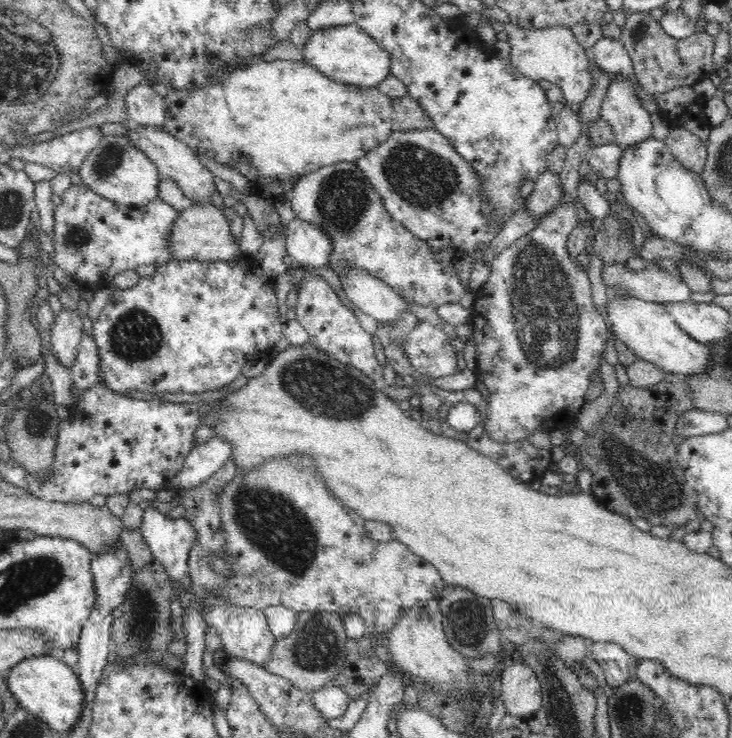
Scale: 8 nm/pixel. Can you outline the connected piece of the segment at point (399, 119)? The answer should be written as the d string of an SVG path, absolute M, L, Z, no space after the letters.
M409 95L394 99L393 108L396 114L395 130L422 131L434 129L433 119L421 108L421 105Z

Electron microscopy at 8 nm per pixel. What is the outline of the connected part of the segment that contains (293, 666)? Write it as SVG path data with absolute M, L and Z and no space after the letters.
M308 611L297 614L294 632L284 639L278 639L272 650L272 658L264 664L264 669L292 681L296 687L307 693L325 684L334 683L334 678L342 672L346 664L348 636L343 618L334 612Z

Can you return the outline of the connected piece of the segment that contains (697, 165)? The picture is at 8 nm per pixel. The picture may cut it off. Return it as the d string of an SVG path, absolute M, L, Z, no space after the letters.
M682 127L672 129L663 141L681 166L696 174L703 172L708 157L705 141Z

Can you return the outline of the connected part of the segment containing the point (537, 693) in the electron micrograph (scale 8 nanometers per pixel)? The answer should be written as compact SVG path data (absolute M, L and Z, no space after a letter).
M513 663L502 671L501 699L507 714L529 719L541 710L542 689L535 670L523 663Z

